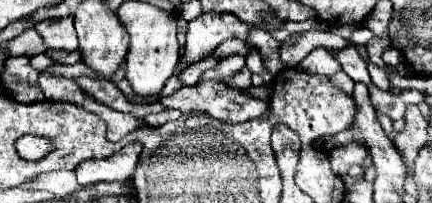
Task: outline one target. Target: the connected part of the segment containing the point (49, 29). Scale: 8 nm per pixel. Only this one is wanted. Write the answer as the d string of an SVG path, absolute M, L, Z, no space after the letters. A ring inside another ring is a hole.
M59 18L59 20L45 20L35 26L35 30L41 34L43 42L51 50L77 50L77 34L73 28L73 18Z

